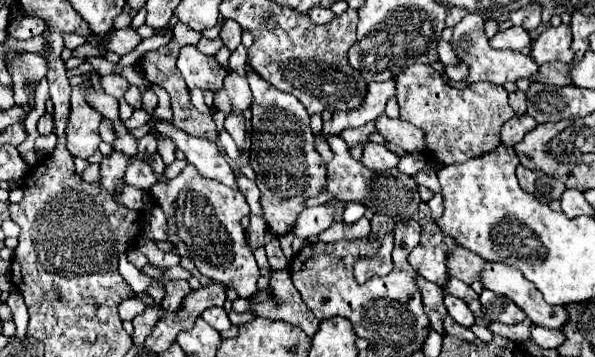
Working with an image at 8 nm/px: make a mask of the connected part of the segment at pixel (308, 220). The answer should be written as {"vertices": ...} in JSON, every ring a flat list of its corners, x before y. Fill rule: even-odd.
{"vertices":[[332,203,320,205,320,207,312,207,312,209,304,209,300,213,300,217,296,219,294,225,294,233,302,239,308,239,310,235,318,235,320,231,324,231,326,227,332,225,332,217,334,217,334,207]]}

